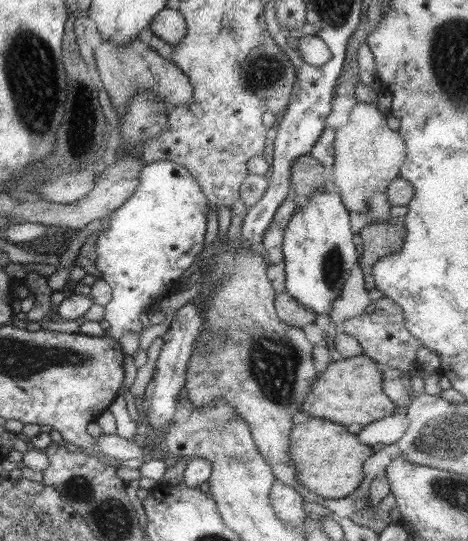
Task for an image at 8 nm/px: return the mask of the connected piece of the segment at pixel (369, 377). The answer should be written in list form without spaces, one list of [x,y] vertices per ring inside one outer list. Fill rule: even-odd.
[[[364,354],[333,360],[326,366],[326,370],[319,372],[314,379],[302,403],[302,412],[342,425],[349,434],[357,436],[367,424],[396,413],[395,402],[384,394],[383,378],[383,368]]]

